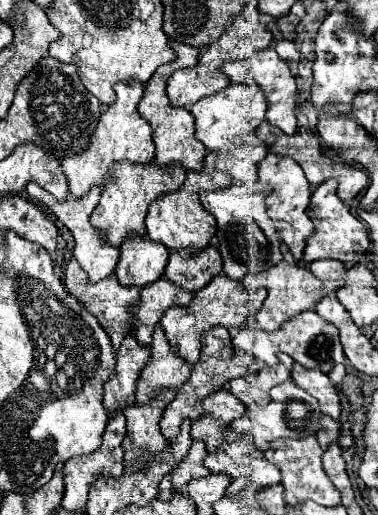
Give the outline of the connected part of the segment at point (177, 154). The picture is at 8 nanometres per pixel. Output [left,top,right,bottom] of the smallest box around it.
[138,41,206,171]

